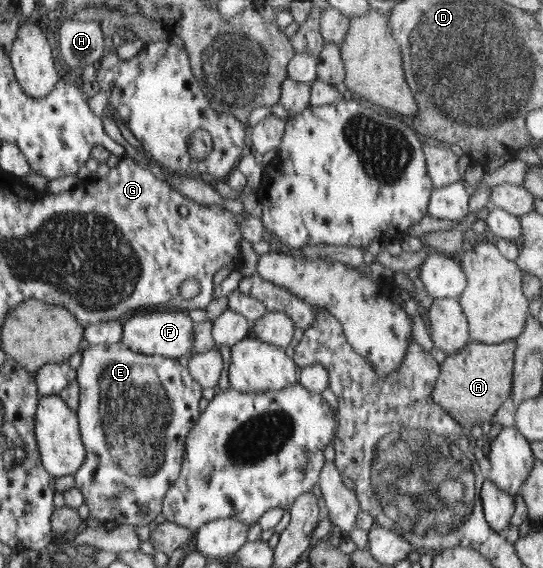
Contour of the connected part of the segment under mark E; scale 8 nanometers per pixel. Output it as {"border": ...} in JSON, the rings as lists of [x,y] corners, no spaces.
{"border":[[[116,342],[108,345],[89,345],[82,353],[81,365],[76,368],[76,381],[78,382],[79,393],[79,407],[78,417],[79,426],[82,427],[82,439],[86,447],[86,460],[83,461],[82,468],[73,474],[75,479],[75,486],[81,490],[85,502],[89,507],[89,516],[98,521],[115,522],[118,525],[130,524],[137,526],[154,525],[154,521],[163,512],[163,498],[170,492],[171,486],[175,484],[175,480],[179,478],[182,473],[182,462],[185,460],[186,454],[186,438],[190,434],[190,430],[197,424],[199,414],[199,402],[201,402],[201,384],[195,382],[191,373],[184,364],[179,364],[179,359],[165,358],[159,355],[139,354],[132,351],[122,342]]]}

